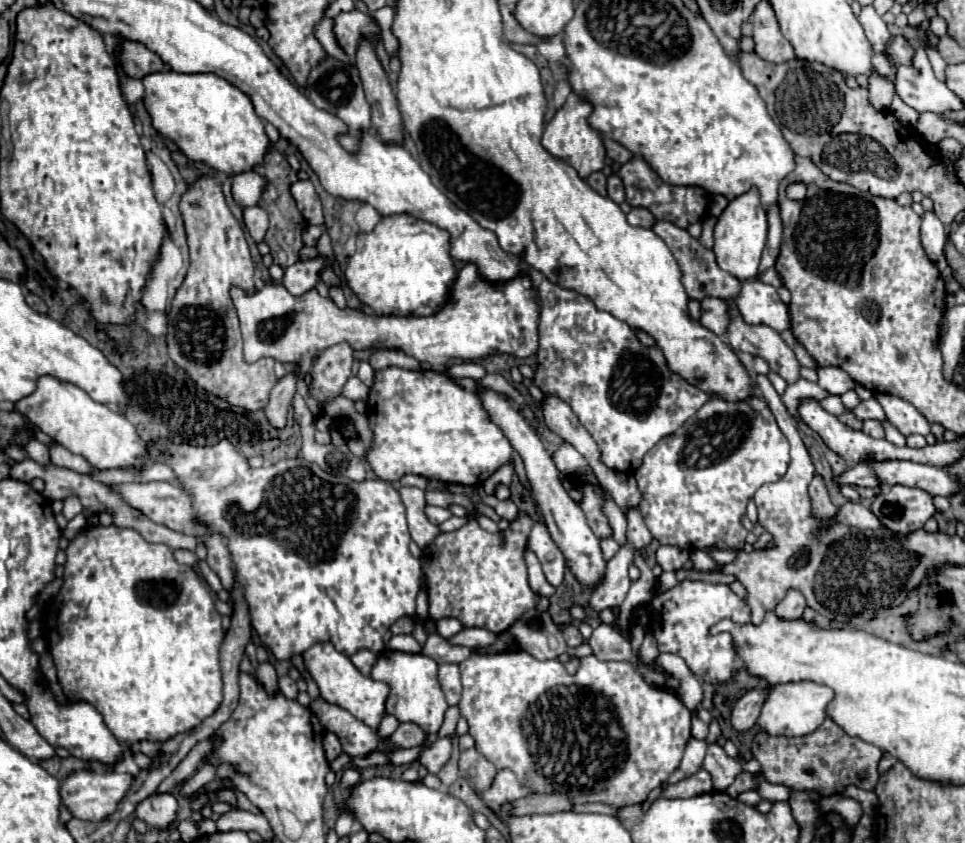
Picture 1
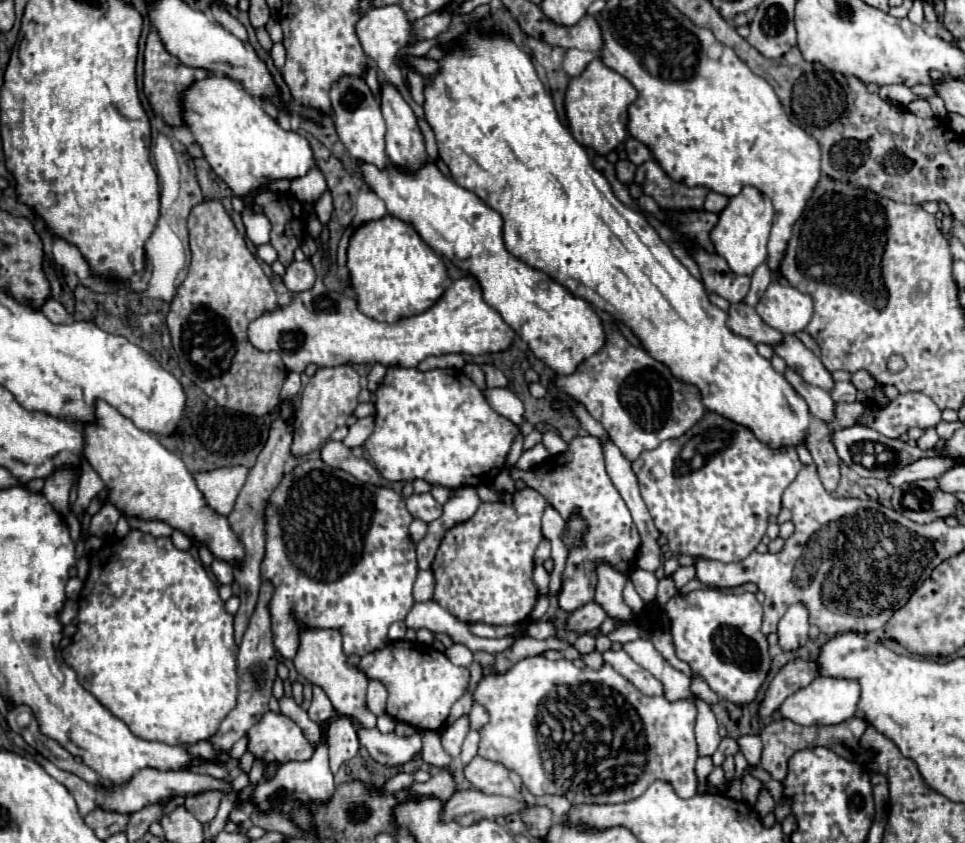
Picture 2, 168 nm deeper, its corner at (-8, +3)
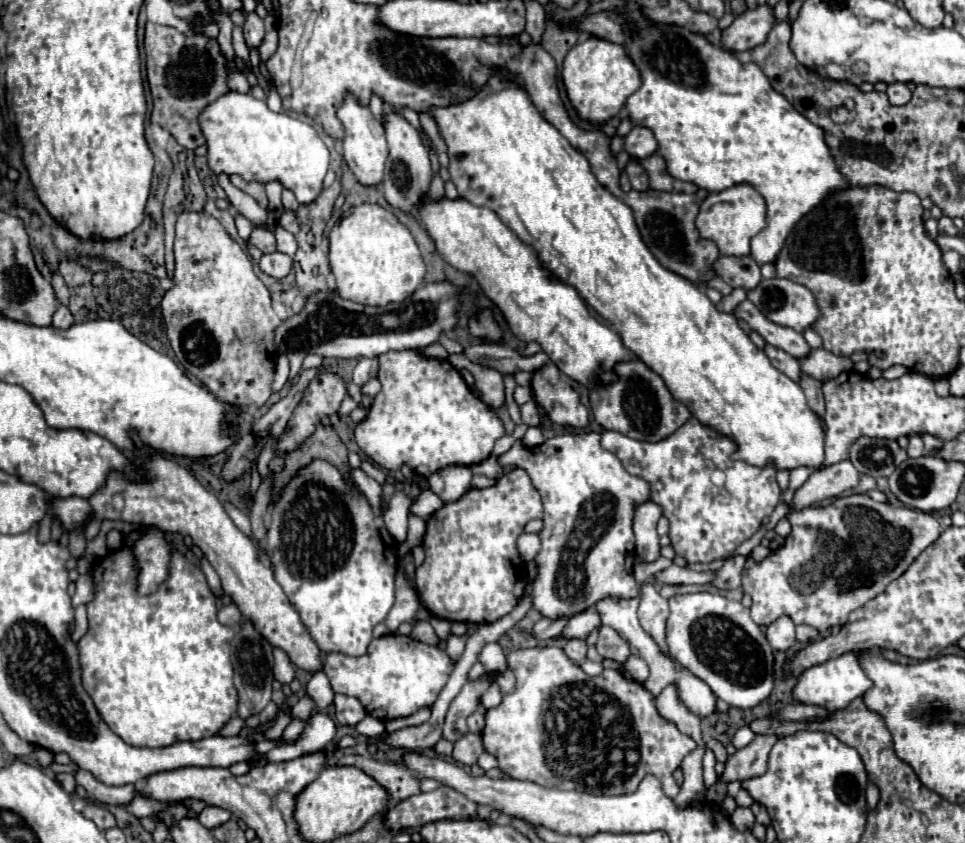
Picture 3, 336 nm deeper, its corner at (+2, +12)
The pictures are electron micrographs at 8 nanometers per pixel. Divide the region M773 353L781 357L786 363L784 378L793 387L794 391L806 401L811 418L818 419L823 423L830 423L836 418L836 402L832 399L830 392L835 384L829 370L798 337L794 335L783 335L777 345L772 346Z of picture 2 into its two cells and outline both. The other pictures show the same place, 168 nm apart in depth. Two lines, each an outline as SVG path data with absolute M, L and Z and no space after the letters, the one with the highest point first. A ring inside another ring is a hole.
M783 335L777 345L772 346L773 353L781 357L787 368L794 370L803 381L821 387L831 392L835 380L832 379L829 370L798 337L794 335Z
M785 369L783 375L794 391L808 404L811 418L818 419L823 423L834 421L834 418L836 418L836 402L832 399L829 391L806 383L792 369Z

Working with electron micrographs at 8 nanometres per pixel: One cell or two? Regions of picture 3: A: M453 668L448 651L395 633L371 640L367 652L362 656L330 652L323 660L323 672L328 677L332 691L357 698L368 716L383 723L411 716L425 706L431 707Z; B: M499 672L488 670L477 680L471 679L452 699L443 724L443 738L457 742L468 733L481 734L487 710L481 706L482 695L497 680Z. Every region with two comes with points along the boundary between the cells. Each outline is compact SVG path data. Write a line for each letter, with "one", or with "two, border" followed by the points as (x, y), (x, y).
A: one
B: two, border (480, 704), (466, 719), (469, 732)

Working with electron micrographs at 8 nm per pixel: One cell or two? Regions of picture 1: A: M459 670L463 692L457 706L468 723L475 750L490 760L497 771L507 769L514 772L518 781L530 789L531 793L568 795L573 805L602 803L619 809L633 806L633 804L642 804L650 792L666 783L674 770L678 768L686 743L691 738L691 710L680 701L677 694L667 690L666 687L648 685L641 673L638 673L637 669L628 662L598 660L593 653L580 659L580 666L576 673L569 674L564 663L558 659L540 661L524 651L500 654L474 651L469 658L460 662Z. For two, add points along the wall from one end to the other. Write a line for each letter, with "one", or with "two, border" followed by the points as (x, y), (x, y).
A: one

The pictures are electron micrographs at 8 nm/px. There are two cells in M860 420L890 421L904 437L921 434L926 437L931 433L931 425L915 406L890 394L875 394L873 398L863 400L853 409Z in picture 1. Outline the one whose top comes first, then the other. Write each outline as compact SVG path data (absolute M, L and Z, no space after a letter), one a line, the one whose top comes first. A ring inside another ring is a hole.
M877 393L875 395L887 416L887 421L890 421L890 424L904 437L912 434L921 434L926 437L931 433L931 425L928 420L910 402L890 394Z
M876 395L868 400L863 400L853 409L856 418L860 420L878 420L879 422L887 422L887 416L879 404Z

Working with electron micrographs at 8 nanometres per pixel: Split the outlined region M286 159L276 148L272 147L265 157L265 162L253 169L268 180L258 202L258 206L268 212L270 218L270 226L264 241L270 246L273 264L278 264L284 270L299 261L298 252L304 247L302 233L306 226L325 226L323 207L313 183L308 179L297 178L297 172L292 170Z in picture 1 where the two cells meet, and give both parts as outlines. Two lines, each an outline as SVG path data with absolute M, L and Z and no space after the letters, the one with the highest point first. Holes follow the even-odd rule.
M272 147L265 157L265 162L253 169L268 180L264 193L258 202L258 206L268 212L270 218L270 226L267 229L264 241L270 246L273 264L278 264L284 270L299 261L298 252L304 247L302 233L307 226L304 216L298 210L294 197L290 193L290 186L299 178L297 178L297 172L292 170L286 159L276 148Z
M296 180L290 186L290 193L307 225L325 226L321 200L310 180Z

